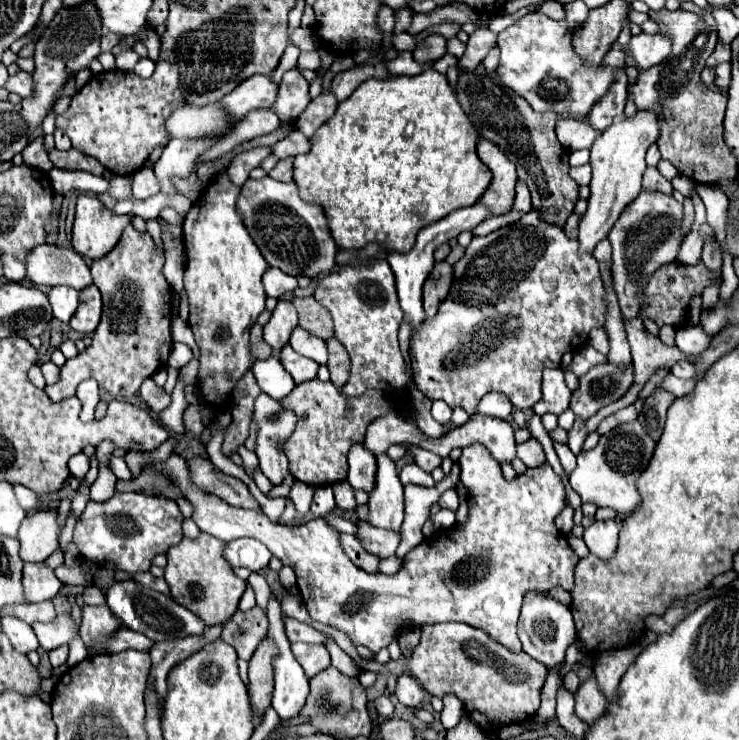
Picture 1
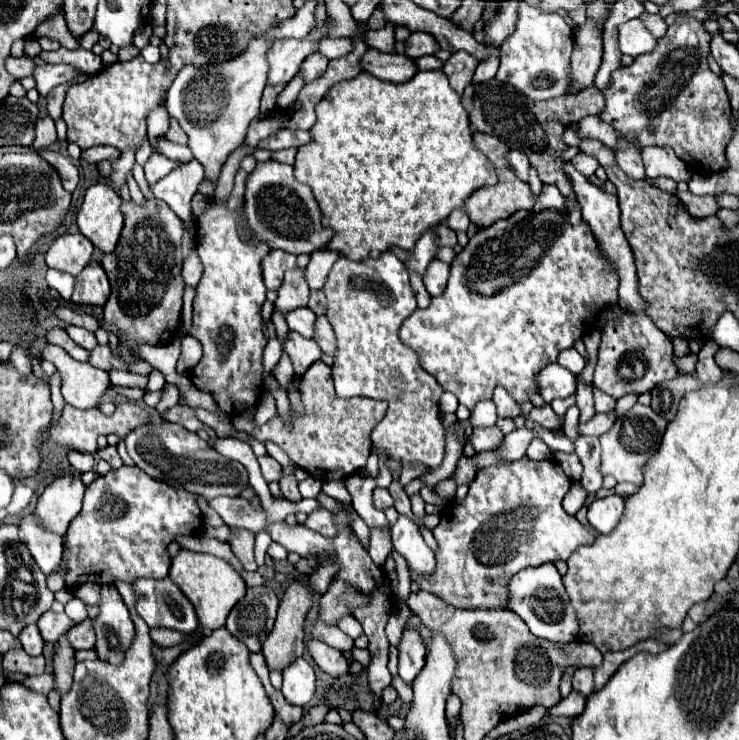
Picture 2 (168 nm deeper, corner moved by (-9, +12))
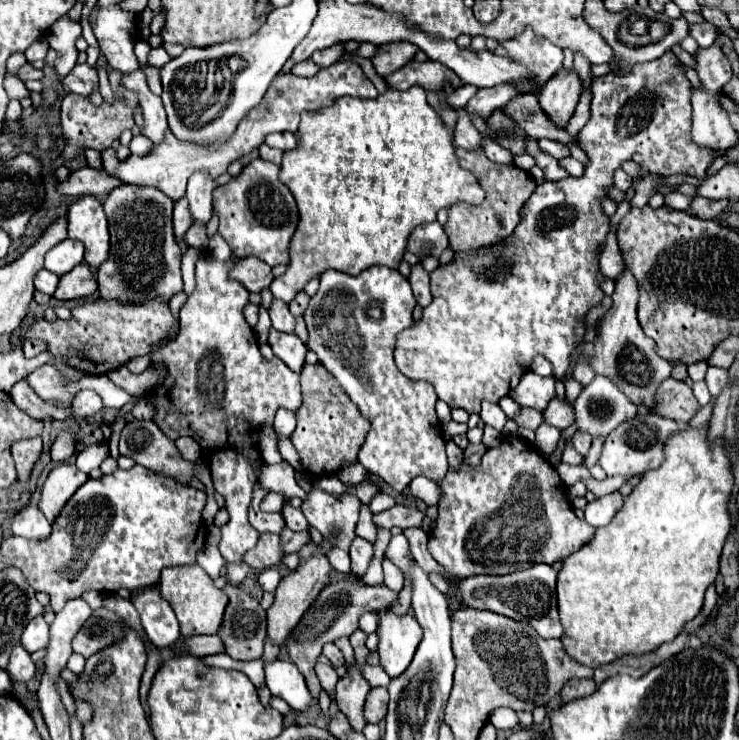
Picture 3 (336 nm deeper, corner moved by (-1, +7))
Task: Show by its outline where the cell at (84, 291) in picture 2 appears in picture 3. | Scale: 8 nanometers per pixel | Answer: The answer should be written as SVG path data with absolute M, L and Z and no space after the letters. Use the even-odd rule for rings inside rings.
M81 263L59 279L59 287L53 293L53 297L59 301L69 301L69 299L79 299L79 297L89 297L95 291L97 291L95 275L91 273L89 265Z

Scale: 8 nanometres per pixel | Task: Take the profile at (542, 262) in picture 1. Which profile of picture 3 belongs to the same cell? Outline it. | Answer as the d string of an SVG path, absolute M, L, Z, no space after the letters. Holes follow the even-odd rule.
M667 51L663 57L649 61L649 63L639 63L635 65L627 75L617 77L617 75L603 75L603 77L595 77L591 83L591 117L585 123L585 127L579 133L579 141L581 141L581 149L587 155L587 165L583 177L573 179L561 179L561 181L545 181L543 185L539 185L535 189L535 193L531 195L531 199L523 205L521 209L521 223L517 225L517 229L513 231L511 237L503 239L503 243L495 243L489 247L481 247L481 251L469 251L469 253L455 253L453 261L447 263L445 267L437 267L431 273L431 293L433 293L433 301L429 307L423 309L423 319L417 321L411 329L407 329L405 333L401 333L401 337L397 337L397 349L395 349L395 363L399 367L399 371L403 375L407 375L413 381L427 381L435 387L435 393L441 401L445 401L449 407L461 407L469 413L479 413L481 411L481 401L491 401L491 403L499 403L501 397L505 397L509 393L509 379L513 373L523 375L529 367L529 363L533 361L535 355L543 355L551 361L553 369L561 369L561 379L565 377L567 369L569 369L569 357L575 349L575 345L579 345L585 337L585 315L597 307L603 301L603 291L599 289L597 281L601 279L601 271L599 271L599 261L597 261L597 247L599 243L607 237L609 233L609 217L603 213L601 209L601 199L607 197L607 187L613 185L613 173L621 167L623 161L635 161L637 165L645 167L649 173L657 173L663 177L671 177L671 175L695 175L695 177L705 177L707 167L713 163L711 151L709 149L701 149L699 145L693 145L693 139L689 137L689 129L691 129L691 109L689 109L689 93L691 93L691 83L687 81L683 69L679 67L679 59Z

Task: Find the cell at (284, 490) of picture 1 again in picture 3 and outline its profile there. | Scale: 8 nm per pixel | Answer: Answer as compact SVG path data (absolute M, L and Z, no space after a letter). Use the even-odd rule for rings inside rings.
M270 492L260 504L265 512L280 512L284 504L284 496L277 492Z

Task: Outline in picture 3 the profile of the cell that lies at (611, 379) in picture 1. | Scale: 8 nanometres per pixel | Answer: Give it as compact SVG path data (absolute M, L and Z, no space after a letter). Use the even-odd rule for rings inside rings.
M623 269L623 273L615 279L615 291L611 295L611 309L597 323L597 339L595 339L595 355L591 357L591 365L595 373L609 377L621 391L635 403L655 409L657 405L657 387L671 375L669 361L657 357L653 349L653 341L645 337L639 321L637 321L637 281L631 271Z

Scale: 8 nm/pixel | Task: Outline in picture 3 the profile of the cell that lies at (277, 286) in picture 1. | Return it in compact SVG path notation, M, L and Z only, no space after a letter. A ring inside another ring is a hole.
M245 257L235 261L233 269L229 271L229 277L239 281L249 293L259 293L261 289L269 287L273 281L271 267L257 257Z

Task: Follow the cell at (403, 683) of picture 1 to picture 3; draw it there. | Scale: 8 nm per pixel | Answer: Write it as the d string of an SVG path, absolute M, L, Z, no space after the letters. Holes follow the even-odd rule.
M385 609L379 611L377 635L379 665L387 671L389 677L399 677L409 667L415 649L423 639L421 625L411 613L395 615L391 609Z

